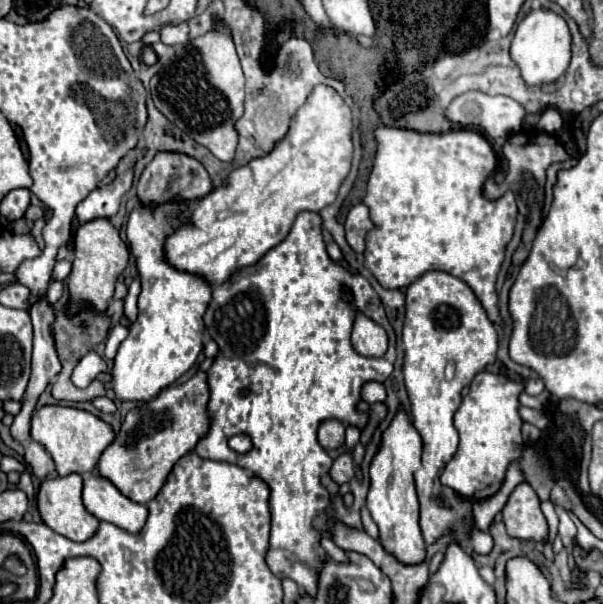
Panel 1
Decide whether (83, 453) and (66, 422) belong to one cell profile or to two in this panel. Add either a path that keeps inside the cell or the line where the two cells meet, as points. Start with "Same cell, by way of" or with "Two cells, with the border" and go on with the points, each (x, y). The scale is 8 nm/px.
Same cell, by way of (82, 440), (79, 428)

